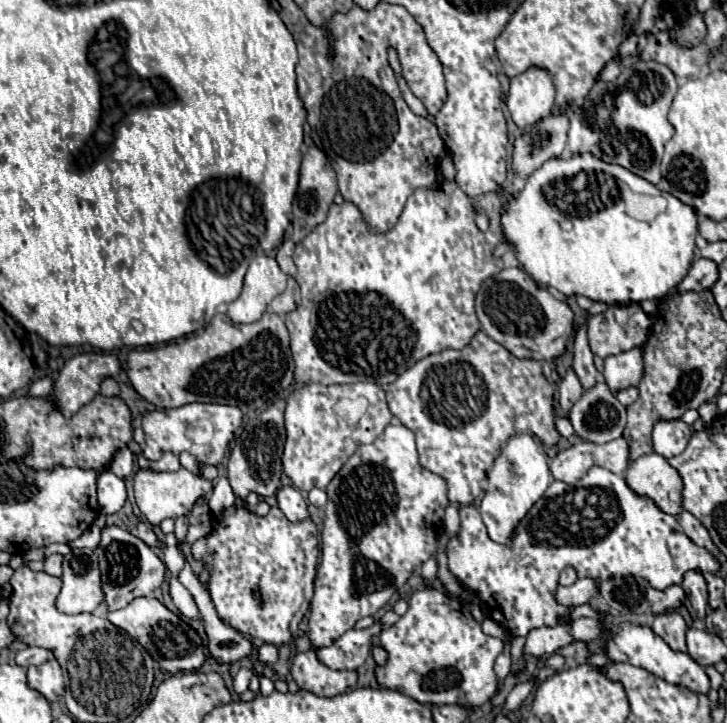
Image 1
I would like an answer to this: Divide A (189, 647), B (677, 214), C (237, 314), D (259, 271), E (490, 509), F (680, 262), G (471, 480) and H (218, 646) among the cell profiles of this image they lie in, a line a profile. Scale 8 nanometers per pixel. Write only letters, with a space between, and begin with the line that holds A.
A
B F
C D
E
G
H

